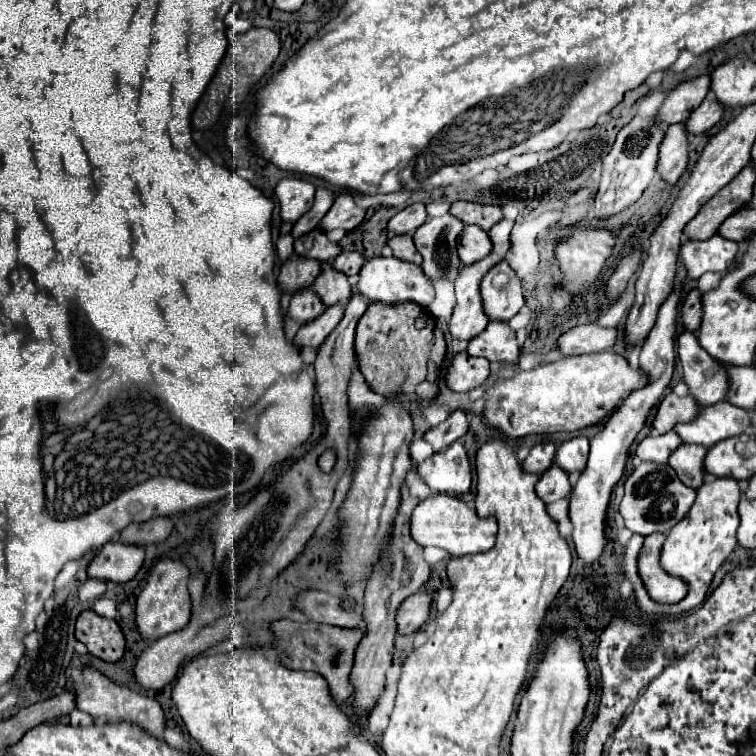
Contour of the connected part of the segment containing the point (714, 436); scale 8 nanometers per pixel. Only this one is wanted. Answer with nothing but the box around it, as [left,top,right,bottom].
[675,401,751,447]

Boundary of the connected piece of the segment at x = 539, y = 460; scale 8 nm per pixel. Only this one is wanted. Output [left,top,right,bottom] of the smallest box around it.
[523,443,557,473]

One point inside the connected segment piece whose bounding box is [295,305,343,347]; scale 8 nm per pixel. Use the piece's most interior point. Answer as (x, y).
(314, 334)

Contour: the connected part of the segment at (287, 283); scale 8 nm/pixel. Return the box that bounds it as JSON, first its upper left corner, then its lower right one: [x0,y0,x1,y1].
[279,257,321,291]

